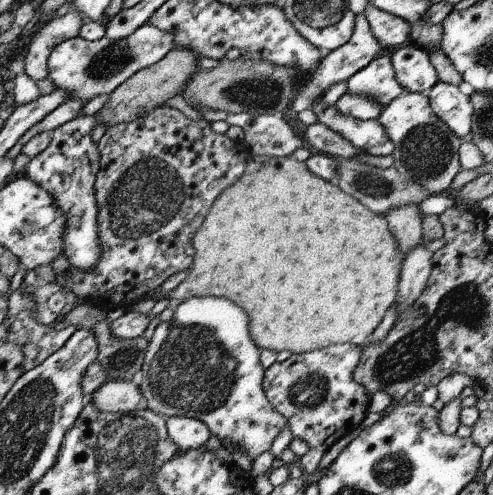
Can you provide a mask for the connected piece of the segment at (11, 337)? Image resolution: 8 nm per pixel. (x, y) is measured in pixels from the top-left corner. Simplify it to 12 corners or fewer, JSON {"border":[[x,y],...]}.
{"border":[[15,291],[4,340],[22,346],[24,372],[55,353],[77,330],[35,319],[35,295]]}

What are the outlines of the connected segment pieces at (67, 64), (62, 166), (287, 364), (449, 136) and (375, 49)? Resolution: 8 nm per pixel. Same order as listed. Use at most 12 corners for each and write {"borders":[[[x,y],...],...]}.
{"borders":[[[149,22],[128,36],[66,39],[48,77],[71,100],[110,94],[175,46]],[[95,114],[51,131],[25,167],[66,216],[76,272],[101,255]],[[363,347],[292,353],[263,388],[307,477],[368,408]],[[425,93],[377,119],[402,180],[440,195],[462,170],[463,141]],[[355,16],[350,40],[326,55],[298,90],[293,115],[334,82],[348,80],[390,50]]]}

